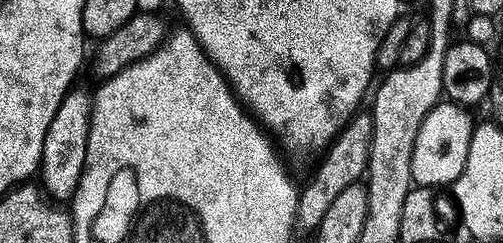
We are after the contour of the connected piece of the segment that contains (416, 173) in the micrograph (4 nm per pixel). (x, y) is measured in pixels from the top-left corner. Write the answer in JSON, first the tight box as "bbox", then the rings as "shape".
{"bbox":[412,101,475,188],"shape":[[[448,101],[438,103],[437,108],[423,121],[416,138],[416,155],[412,159],[413,182],[419,187],[452,188],[463,177],[467,157],[471,149],[475,122],[466,108]]]}

